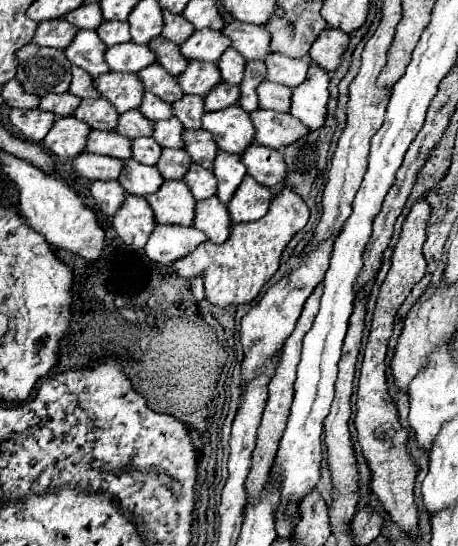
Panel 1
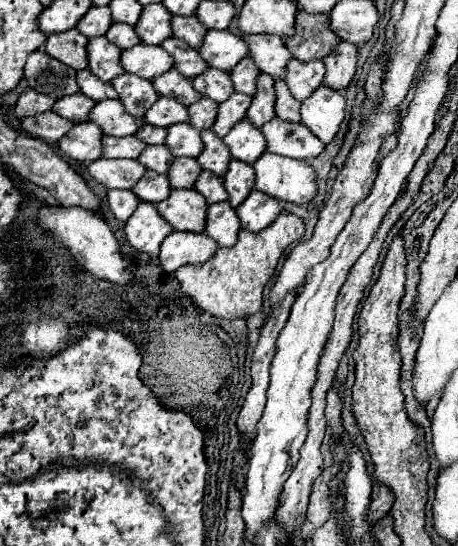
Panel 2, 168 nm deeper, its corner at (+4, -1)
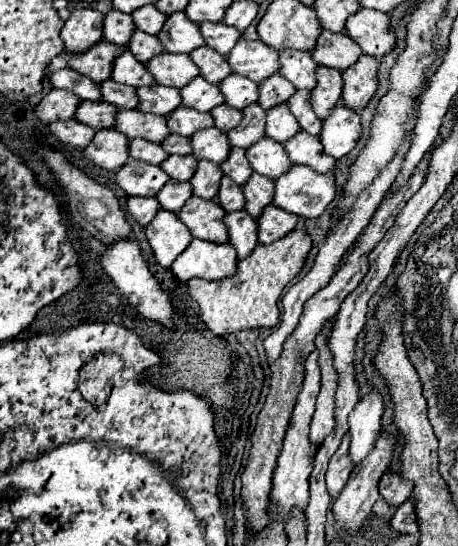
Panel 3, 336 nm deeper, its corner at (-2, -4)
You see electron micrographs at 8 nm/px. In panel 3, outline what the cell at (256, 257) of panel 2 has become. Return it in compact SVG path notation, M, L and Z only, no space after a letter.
M296 228L290 236L284 236L274 244L268 246L258 244L248 258L238 260L238 272L230 278L222 278L214 282L202 278L188 280L186 282L188 292L198 302L206 326L218 336L226 336L246 328L274 328L280 318L280 310L276 302L284 286L300 272L304 258L310 250L310 244L312 242L308 240L308 234Z

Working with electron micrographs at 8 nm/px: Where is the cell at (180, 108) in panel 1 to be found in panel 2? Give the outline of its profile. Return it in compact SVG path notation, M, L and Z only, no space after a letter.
M202 97L200 103L190 105L188 113L190 113L190 123L196 129L210 129L216 121L216 111L218 111L218 103L212 99Z

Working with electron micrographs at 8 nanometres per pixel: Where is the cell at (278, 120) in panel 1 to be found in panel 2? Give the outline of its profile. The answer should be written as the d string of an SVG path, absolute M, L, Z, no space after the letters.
M276 117L262 127L262 133L268 141L268 151L276 155L310 161L324 151L322 141L302 123L288 123Z

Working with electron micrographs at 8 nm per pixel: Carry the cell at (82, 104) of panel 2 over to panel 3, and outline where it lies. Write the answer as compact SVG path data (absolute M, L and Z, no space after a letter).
M102 100L98 102L80 102L76 108L76 118L82 124L88 124L96 130L102 128L112 128L114 126L114 118L116 118L118 108L114 108L114 104L106 104Z

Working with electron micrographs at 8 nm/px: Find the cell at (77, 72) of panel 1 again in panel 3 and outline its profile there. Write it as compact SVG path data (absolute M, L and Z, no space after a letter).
M112 78L100 82L100 90L102 90L102 100L114 104L116 108L136 108L138 104L134 88L126 84L118 84Z

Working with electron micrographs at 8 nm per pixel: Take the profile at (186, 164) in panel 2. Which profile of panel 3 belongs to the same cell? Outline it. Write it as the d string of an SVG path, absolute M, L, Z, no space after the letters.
M198 160L196 172L190 178L190 186L192 186L192 194L212 200L218 192L218 184L220 184L222 172L218 168L218 164L208 162L208 160Z

